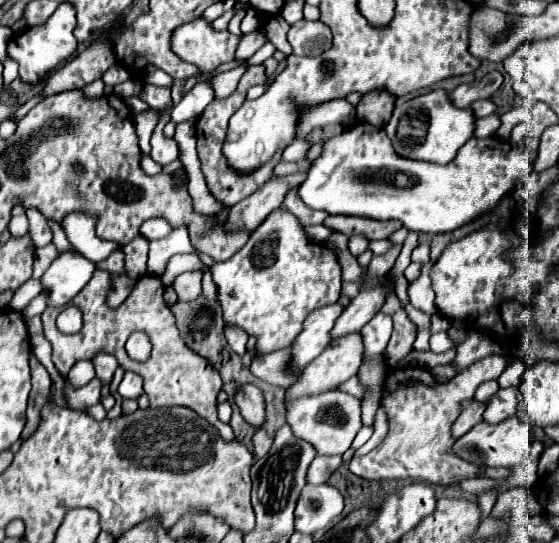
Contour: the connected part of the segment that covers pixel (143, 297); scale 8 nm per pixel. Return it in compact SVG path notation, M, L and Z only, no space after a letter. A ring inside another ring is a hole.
M96 269L90 283L78 293L78 297L74 297L68 303L68 305L76 305L84 313L84 327L74 335L60 333L56 327L56 319L64 307L48 307L42 313L44 333L52 343L52 349L54 349L52 361L56 365L58 373L66 375L70 371L70 367L80 359L92 359L98 353L112 353L120 361L122 369L140 373L144 377L144 391L150 397L152 407L176 407L176 405L190 407L200 417L204 417L210 425L214 425L220 431L224 441L234 441L236 435L234 435L232 427L220 423L216 417L216 395L222 389L222 379L220 379L218 371L214 371L214 367L210 369L210 365L202 357L198 357L194 351L190 351L186 347L186 343L182 341L174 315L162 297L164 283L160 281L160 277L154 277L154 275L138 277L130 295L126 297L126 301L120 307L108 305L110 289L112 289L110 273ZM150 325L154 325L154 329L150 329ZM134 331L148 333L150 343L152 343L152 357L144 363L130 359L124 349L126 339Z

